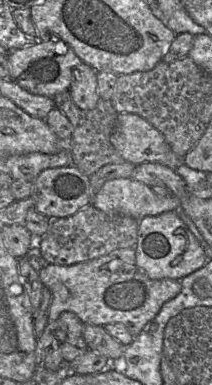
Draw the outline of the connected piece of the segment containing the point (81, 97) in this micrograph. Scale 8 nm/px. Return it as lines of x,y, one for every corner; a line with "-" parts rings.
82,62
72,71
69,92
79,109
94,109
100,99
97,89
97,72

